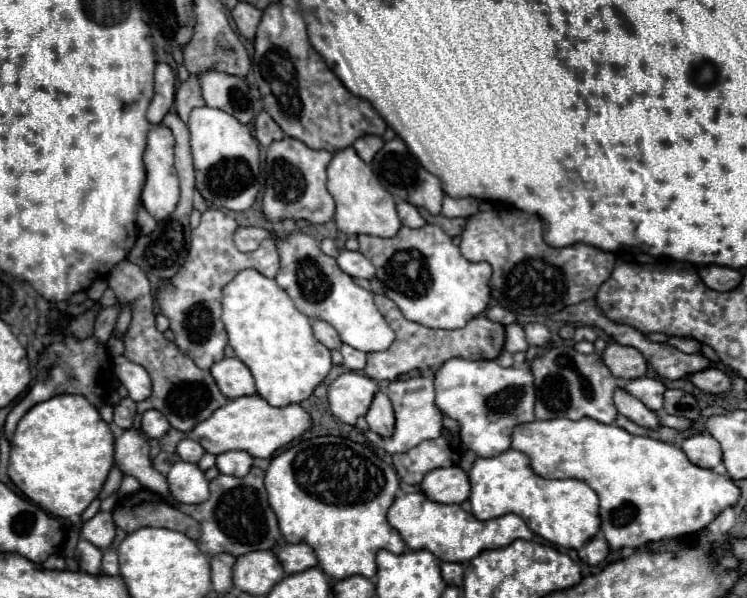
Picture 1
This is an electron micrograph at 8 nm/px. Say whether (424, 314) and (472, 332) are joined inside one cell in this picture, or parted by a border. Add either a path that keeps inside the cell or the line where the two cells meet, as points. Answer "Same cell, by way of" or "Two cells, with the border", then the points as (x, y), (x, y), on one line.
Two cells, with the border (398, 306), (400, 312), (408, 320), (413, 320), (418, 324), (435, 329), (453, 330), (463, 328), (472, 318), (484, 314)

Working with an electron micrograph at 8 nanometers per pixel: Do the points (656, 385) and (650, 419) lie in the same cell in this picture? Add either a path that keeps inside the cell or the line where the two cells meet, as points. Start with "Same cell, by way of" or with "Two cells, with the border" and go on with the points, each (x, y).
Two cells, with the border (621, 385), (632, 396), (638, 398), (646, 408), (657, 413)

